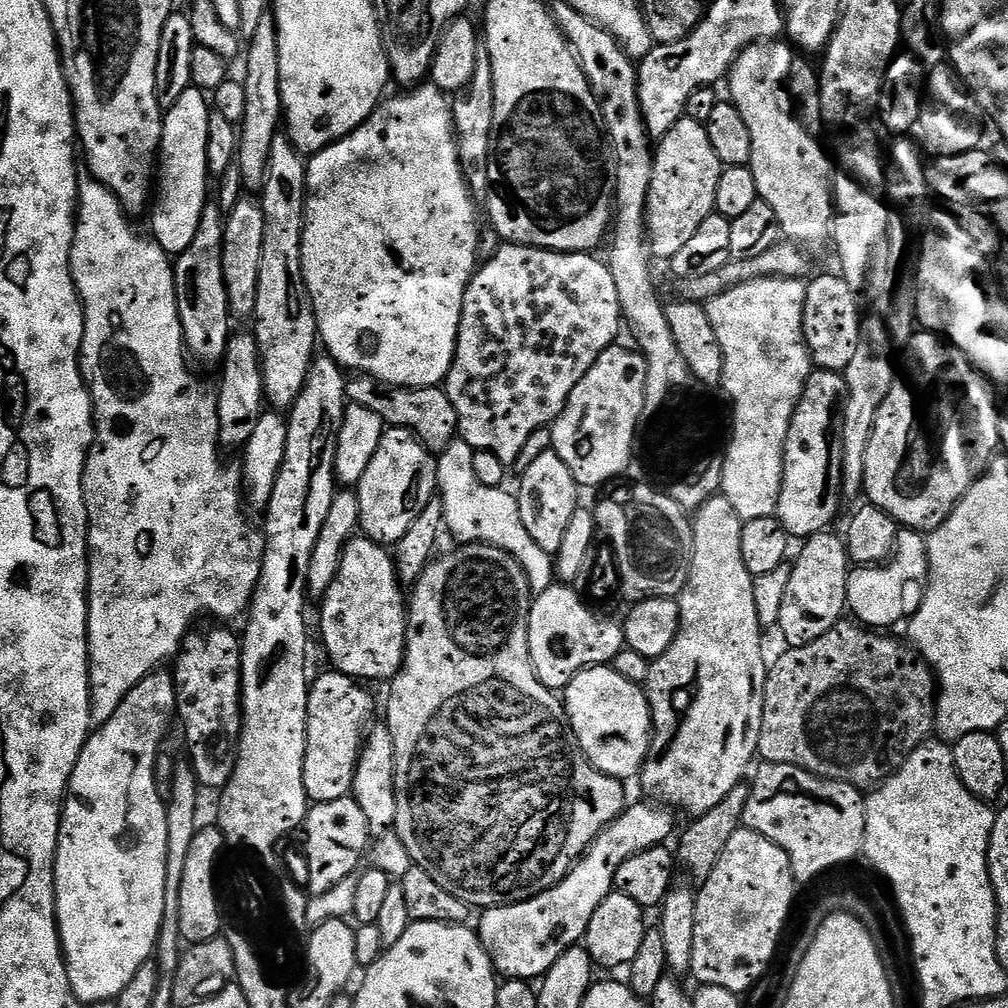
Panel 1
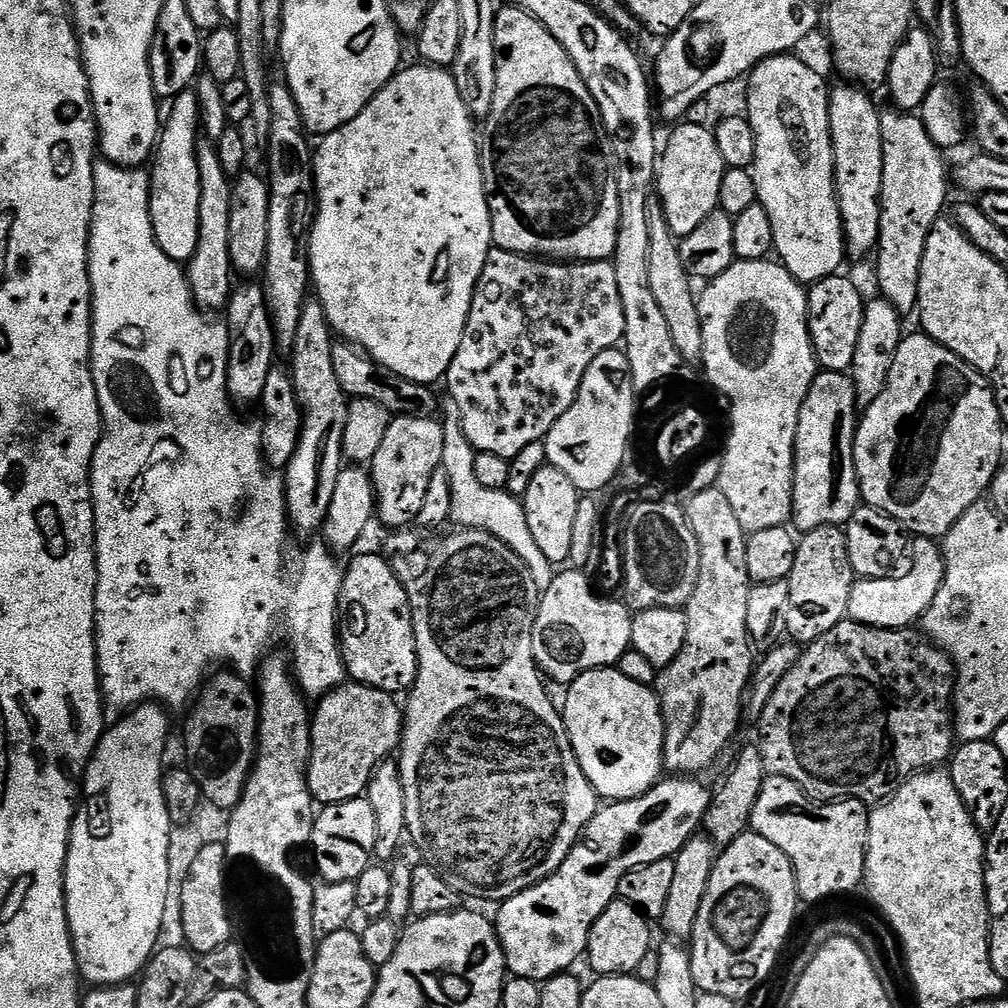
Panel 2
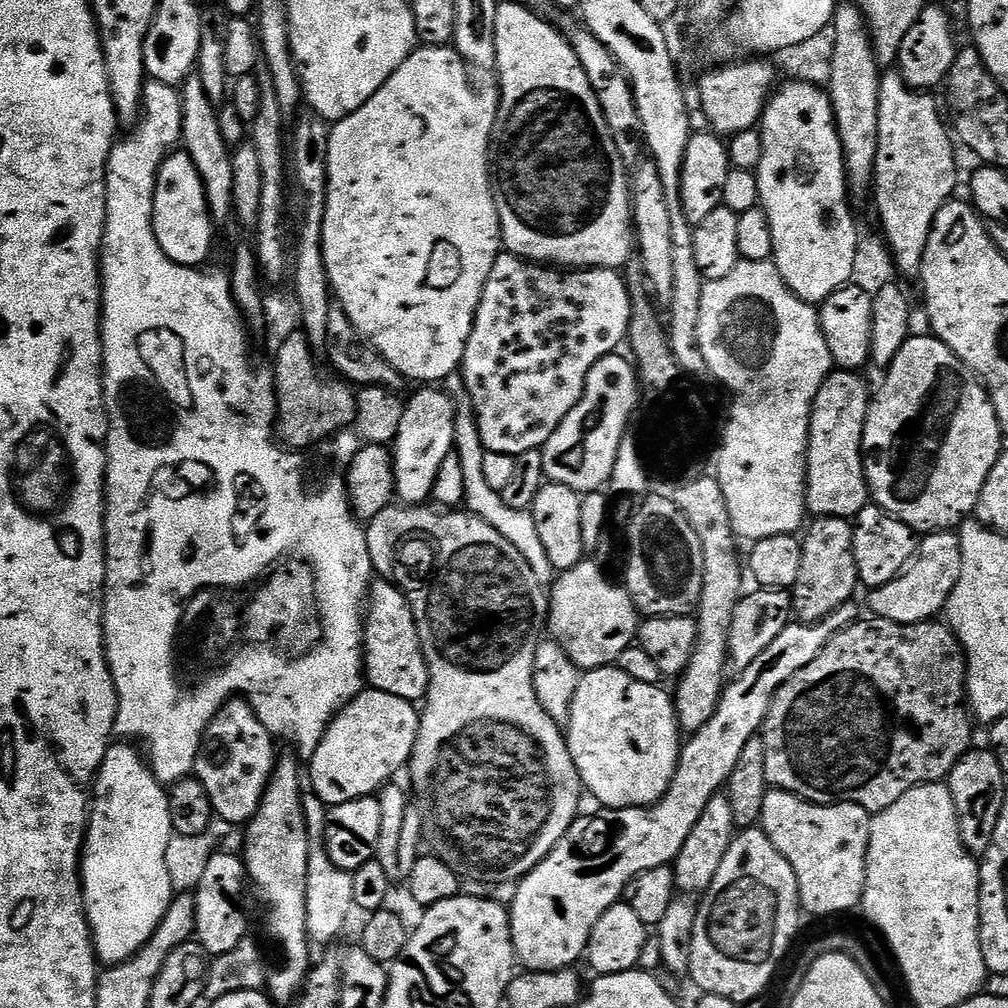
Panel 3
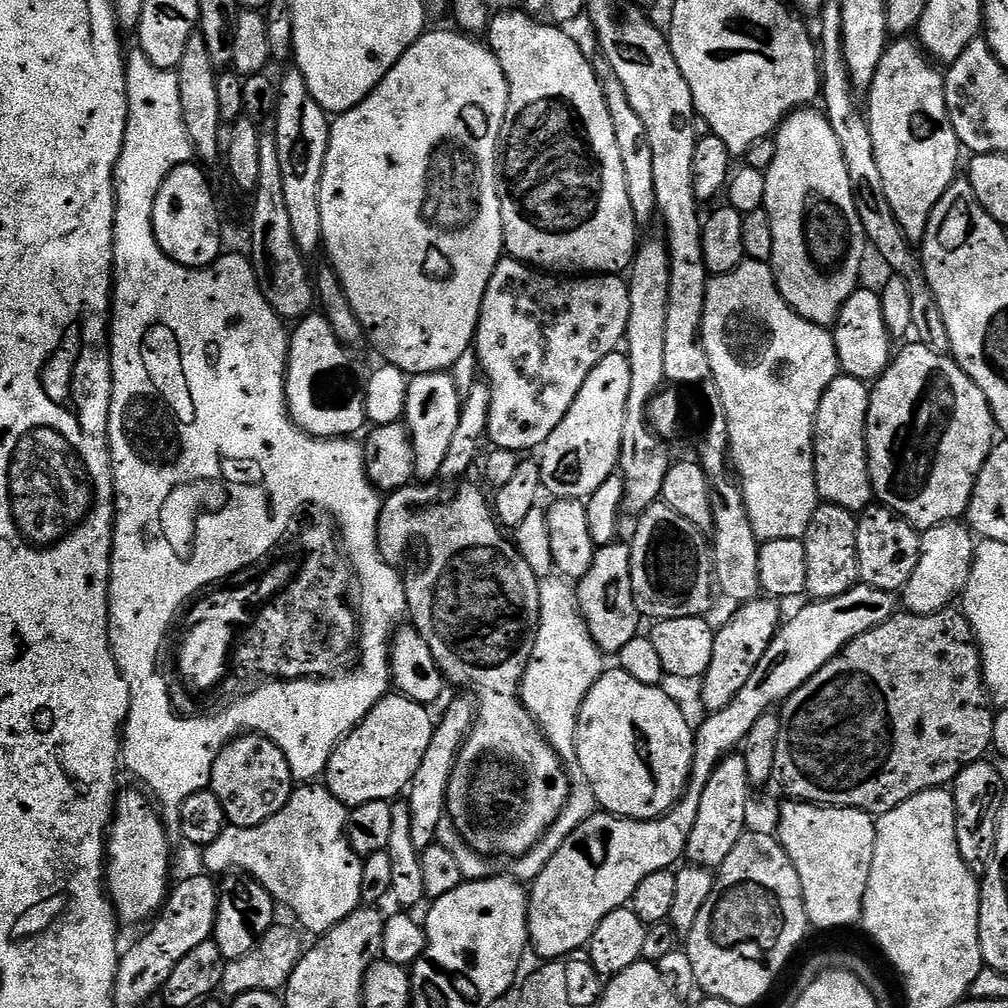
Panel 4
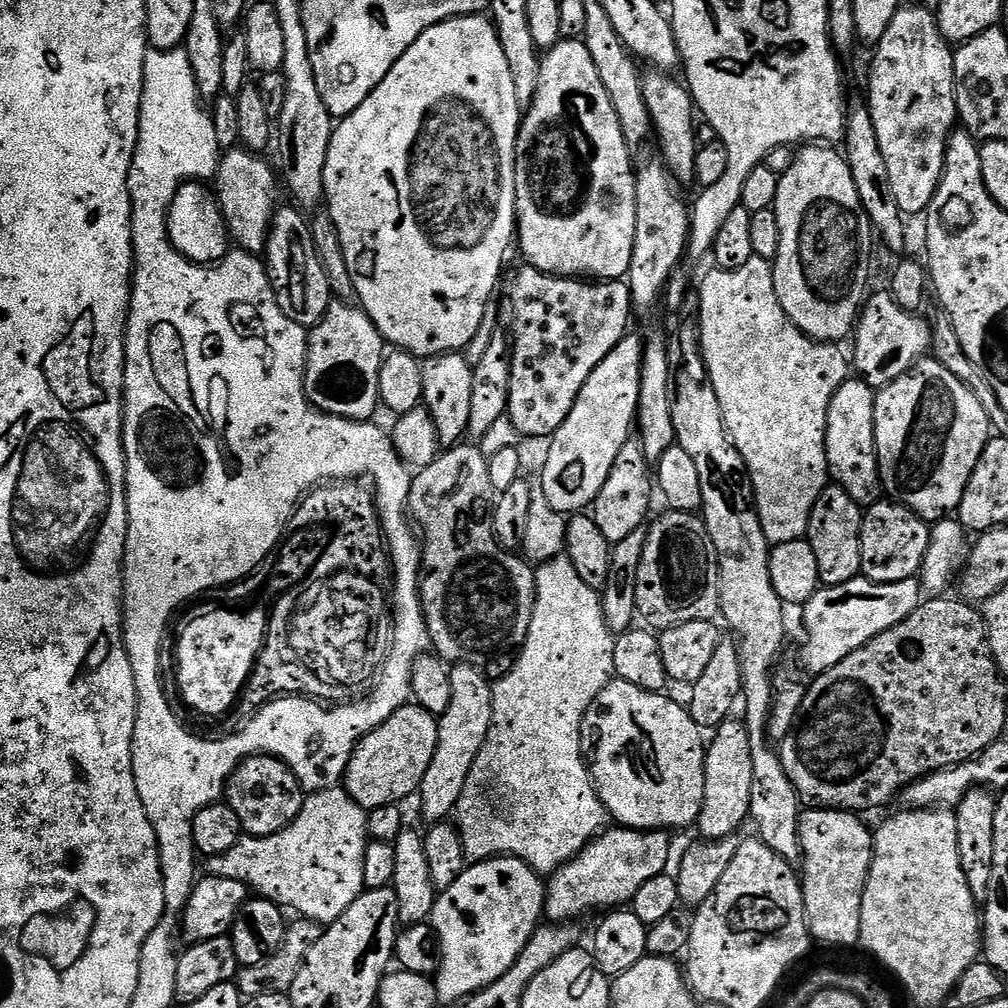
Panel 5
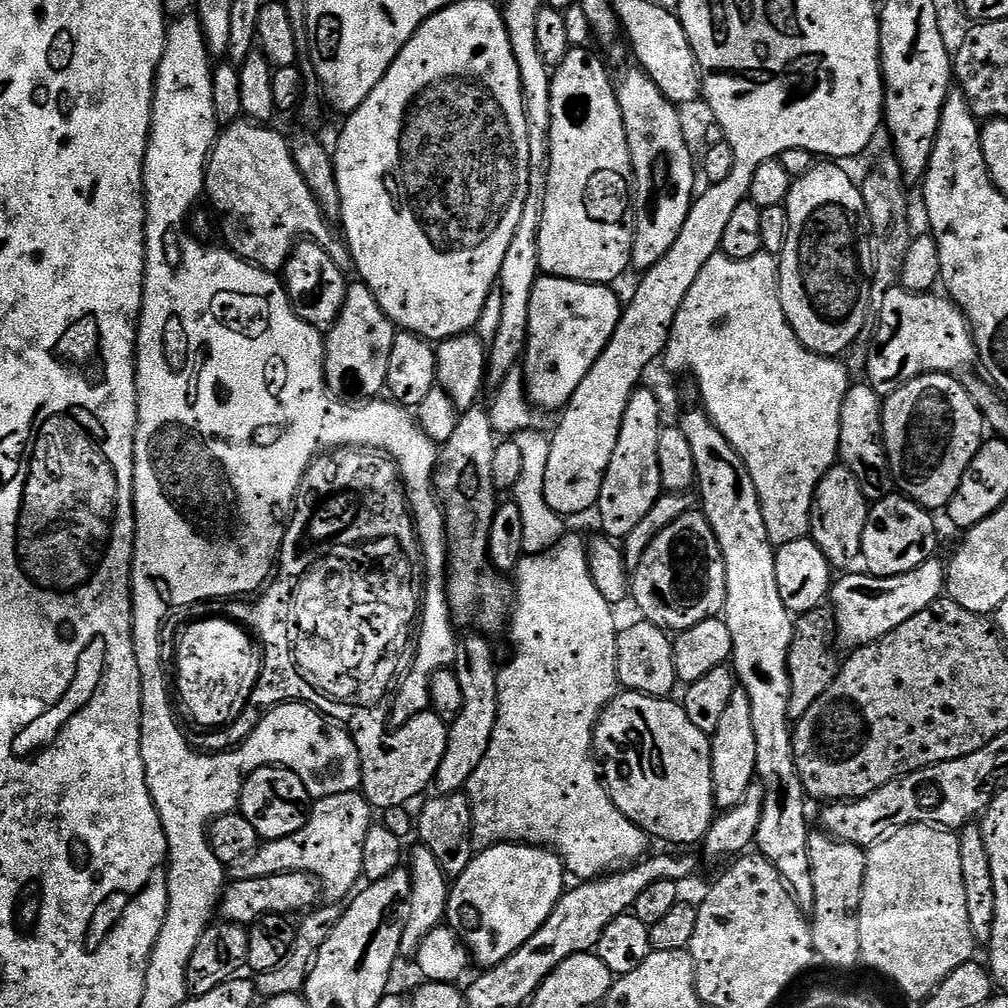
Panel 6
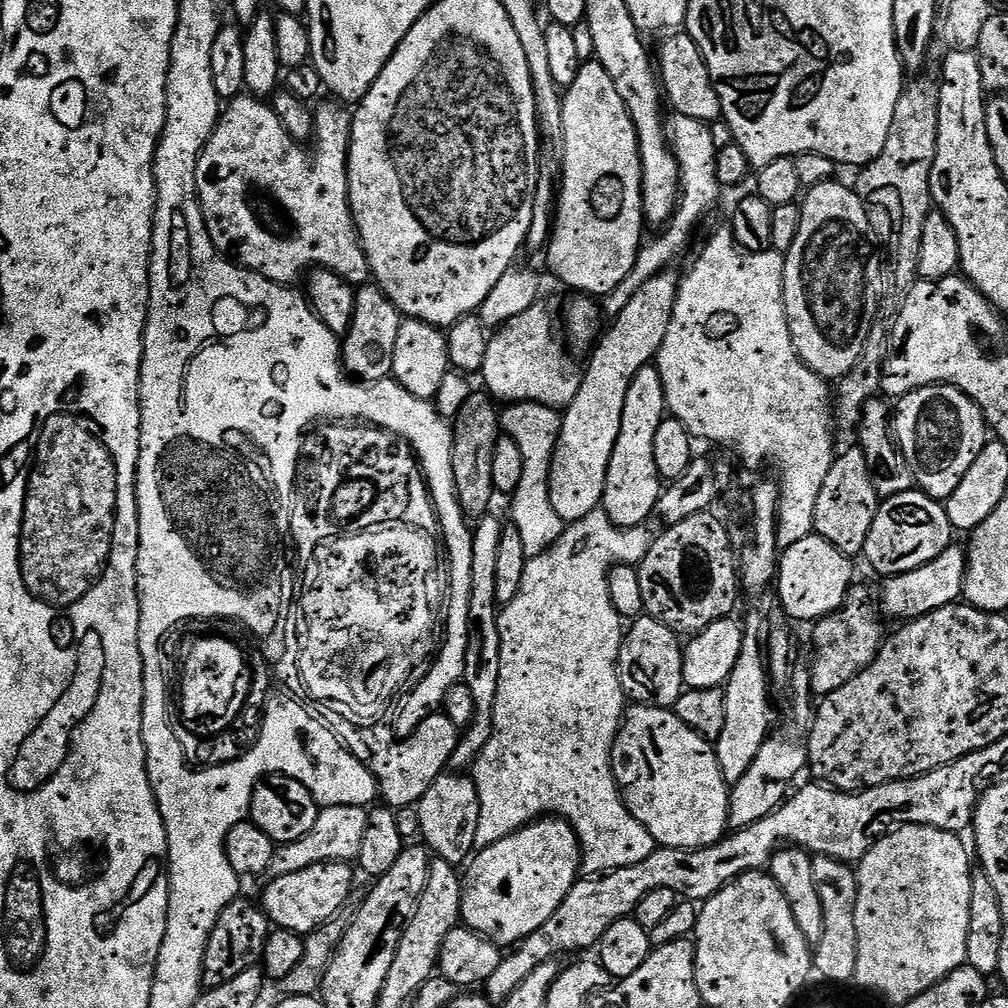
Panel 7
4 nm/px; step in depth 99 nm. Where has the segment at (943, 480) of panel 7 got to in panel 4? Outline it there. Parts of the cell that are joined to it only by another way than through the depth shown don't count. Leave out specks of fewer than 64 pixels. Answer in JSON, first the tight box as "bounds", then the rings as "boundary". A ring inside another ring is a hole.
{"bounds":[868,342,998,530],"boundary":[[[919,342],[905,343],[904,349],[897,351],[892,357],[885,372],[870,388],[870,406],[868,407],[868,469],[872,479],[872,491],[875,499],[885,508],[891,508],[896,515],[907,520],[913,528],[923,530],[933,528],[942,522],[960,520],[968,511],[968,503],[974,494],[974,486],[986,458],[992,453],[992,445],[998,436],[995,420],[992,419],[992,408],[988,405],[986,394],[978,390],[978,386],[960,367],[957,366],[951,355],[935,352]]]}

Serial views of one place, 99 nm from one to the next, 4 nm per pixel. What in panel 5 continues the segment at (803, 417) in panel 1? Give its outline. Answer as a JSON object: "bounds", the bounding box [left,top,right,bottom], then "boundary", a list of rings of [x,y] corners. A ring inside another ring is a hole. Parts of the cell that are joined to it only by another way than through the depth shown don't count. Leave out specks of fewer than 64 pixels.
{"bounds":[826,378,882,510],"boundary":[[[850,378],[838,386],[834,398],[830,398],[830,410],[826,414],[826,462],[831,483],[846,490],[854,502],[867,510],[882,500],[880,467],[874,438],[874,406],[877,389],[859,378]]]}

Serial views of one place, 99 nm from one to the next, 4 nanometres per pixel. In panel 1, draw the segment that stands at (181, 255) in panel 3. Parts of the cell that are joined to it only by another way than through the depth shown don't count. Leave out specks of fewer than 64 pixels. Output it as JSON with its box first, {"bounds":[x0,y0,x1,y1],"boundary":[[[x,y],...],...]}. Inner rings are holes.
{"bounds":[150,86,210,254],"boundary":[[[195,86],[187,88],[182,98],[178,98],[178,102],[163,113],[163,118],[164,129],[158,153],[158,191],[150,208],[150,236],[162,251],[179,254],[190,246],[190,242],[194,242],[198,222],[202,222],[202,210],[210,202],[210,177],[206,162],[206,138],[210,130],[209,97]]]}

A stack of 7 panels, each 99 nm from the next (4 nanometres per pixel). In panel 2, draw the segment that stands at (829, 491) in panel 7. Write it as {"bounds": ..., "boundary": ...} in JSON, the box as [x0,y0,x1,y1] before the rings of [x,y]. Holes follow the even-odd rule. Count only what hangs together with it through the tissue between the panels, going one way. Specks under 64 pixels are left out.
{"bounds":[784,526,857,646],"boundary":[[[818,526],[818,530],[803,533],[796,545],[794,570],[790,570],[787,578],[790,586],[790,603],[784,619],[787,635],[797,645],[807,646],[822,638],[826,630],[834,630],[848,615],[850,590],[857,579],[850,566],[843,527]]]}

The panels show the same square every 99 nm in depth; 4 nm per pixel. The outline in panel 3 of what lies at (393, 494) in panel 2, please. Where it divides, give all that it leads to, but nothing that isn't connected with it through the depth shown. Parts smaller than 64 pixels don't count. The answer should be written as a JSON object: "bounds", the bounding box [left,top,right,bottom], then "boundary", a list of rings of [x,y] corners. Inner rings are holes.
{"bounds":[391,386,456,506],"boundary":[[[424,386],[421,392],[413,394],[400,409],[400,421],[396,431],[396,439],[391,445],[392,473],[396,483],[394,496],[401,505],[420,506],[431,497],[434,488],[434,478],[438,476],[438,469],[442,462],[453,455],[456,444],[456,412],[452,409],[452,400],[444,392],[435,392],[435,387]]]}

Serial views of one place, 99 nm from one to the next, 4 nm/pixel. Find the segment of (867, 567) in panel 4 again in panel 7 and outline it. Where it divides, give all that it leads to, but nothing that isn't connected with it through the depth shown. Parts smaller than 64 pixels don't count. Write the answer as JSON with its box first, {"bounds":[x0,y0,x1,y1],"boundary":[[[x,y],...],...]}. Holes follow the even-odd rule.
{"bounds":[862,490,954,578],"boundary":[[[913,490],[887,497],[881,503],[862,556],[880,578],[887,578],[926,566],[926,562],[938,558],[953,540],[954,529],[947,507],[941,501],[931,500],[925,492]]]}

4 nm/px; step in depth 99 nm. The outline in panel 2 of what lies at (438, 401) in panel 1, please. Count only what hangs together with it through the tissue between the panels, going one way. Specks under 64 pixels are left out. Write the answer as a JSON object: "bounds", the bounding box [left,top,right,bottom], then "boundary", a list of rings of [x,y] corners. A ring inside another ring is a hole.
{"bounds":[330,342,436,416],"boundary":[[[347,342],[333,343],[330,350],[330,359],[334,365],[334,375],[338,377],[338,382],[342,386],[342,390],[352,400],[369,400],[376,402],[396,416],[432,416],[436,408],[436,396],[432,393],[433,389],[426,384],[419,384],[418,382],[410,382],[406,378],[396,376],[390,370],[386,370],[366,352],[360,351],[355,344]]]}

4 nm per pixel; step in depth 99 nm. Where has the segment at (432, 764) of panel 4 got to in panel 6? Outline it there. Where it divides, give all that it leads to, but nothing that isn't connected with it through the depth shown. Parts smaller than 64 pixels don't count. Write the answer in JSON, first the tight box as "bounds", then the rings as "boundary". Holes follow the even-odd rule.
{"bounds":[434,634,498,794],"boundary":[[[468,634],[459,641],[456,649],[456,662],[454,671],[458,678],[458,686],[462,688],[462,710],[458,718],[454,718],[448,724],[448,741],[446,742],[446,754],[442,754],[442,762],[436,771],[434,788],[437,793],[447,794],[467,789],[470,774],[478,770],[478,762],[486,758],[486,750],[490,750],[490,738],[494,734],[494,722],[498,718],[498,664],[492,661],[492,648],[488,645],[489,637],[484,634]]]}

